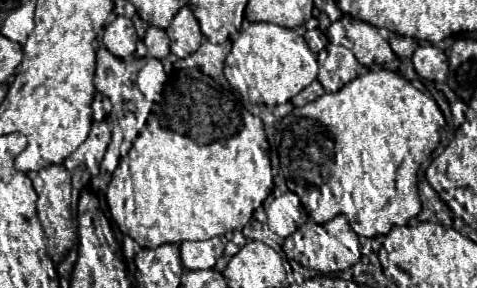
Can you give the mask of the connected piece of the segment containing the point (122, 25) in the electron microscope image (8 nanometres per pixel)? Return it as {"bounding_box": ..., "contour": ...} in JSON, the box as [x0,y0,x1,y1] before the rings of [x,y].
{"bounding_box":[103,17,137,59],"contour":[[[117,17],[113,23],[107,25],[105,35],[103,35],[103,43],[105,43],[107,51],[115,57],[121,57],[121,59],[133,57],[135,43],[137,43],[133,23],[127,17]]]}

